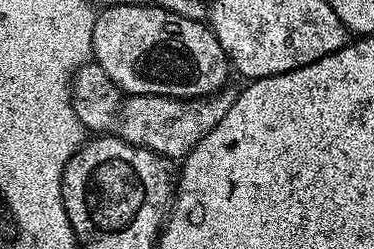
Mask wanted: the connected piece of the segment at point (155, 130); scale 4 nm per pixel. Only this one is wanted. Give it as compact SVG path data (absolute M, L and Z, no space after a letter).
M231 88L217 90L207 98L167 98L157 94L134 94L120 104L118 137L131 146L152 150L162 158L182 160L230 112L237 91Z

